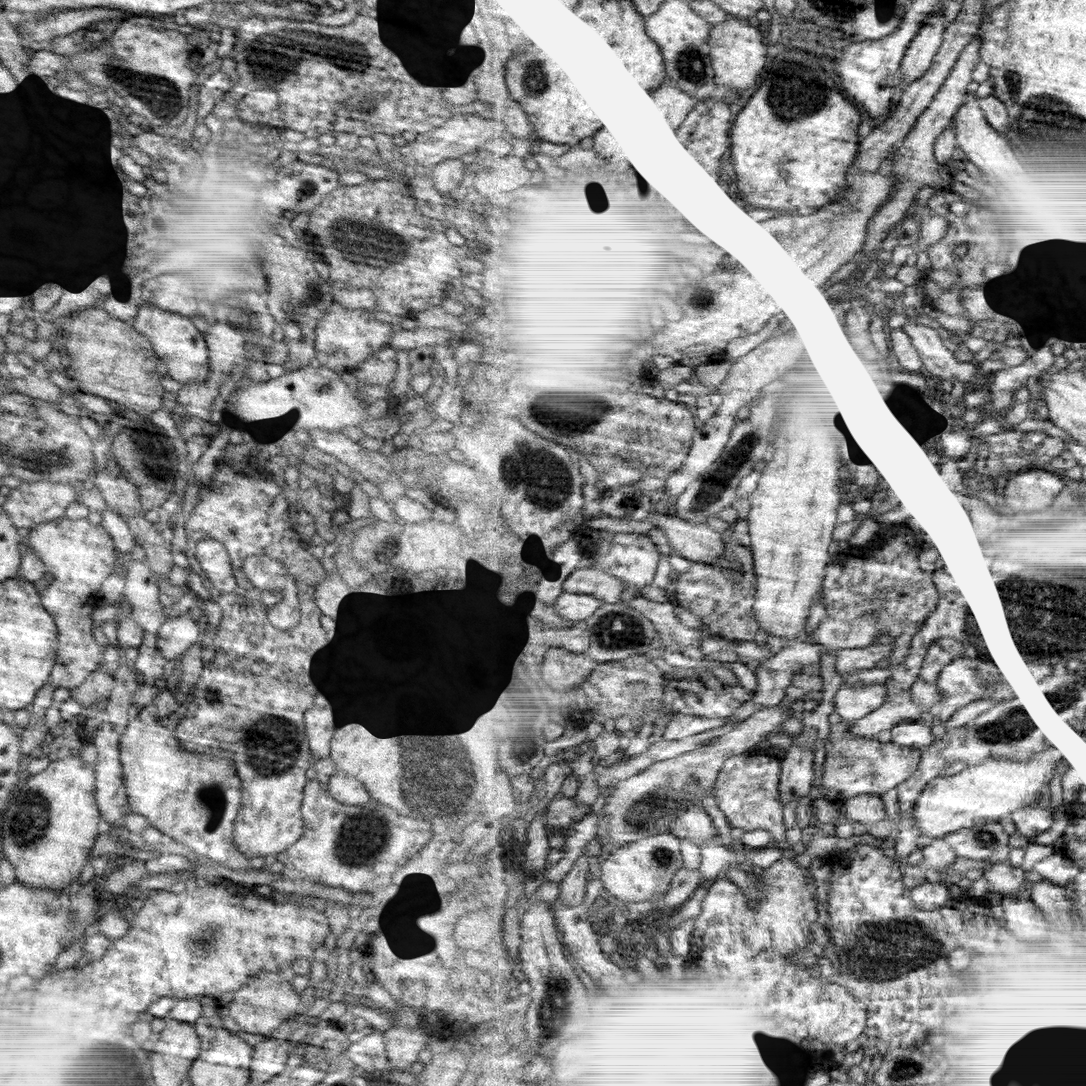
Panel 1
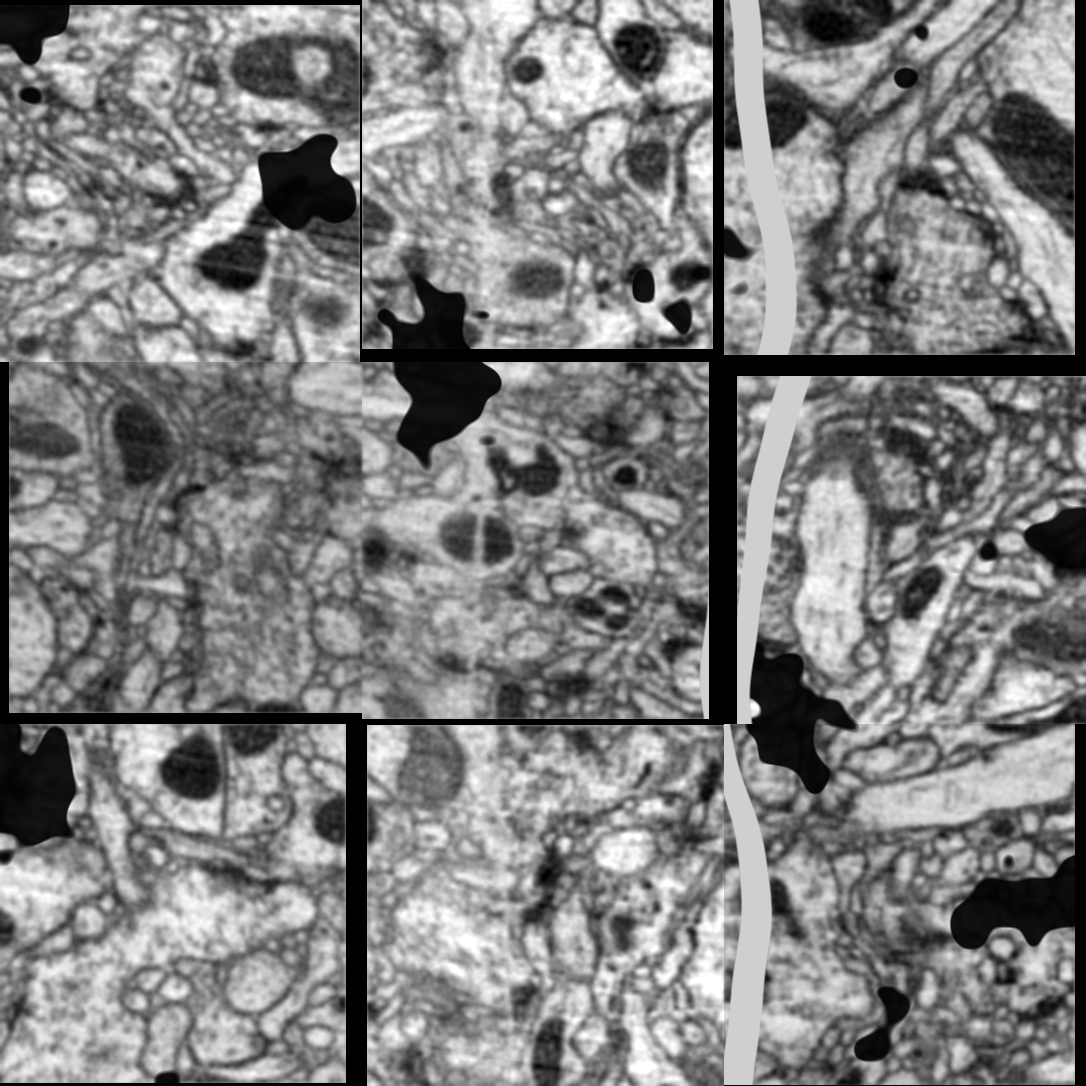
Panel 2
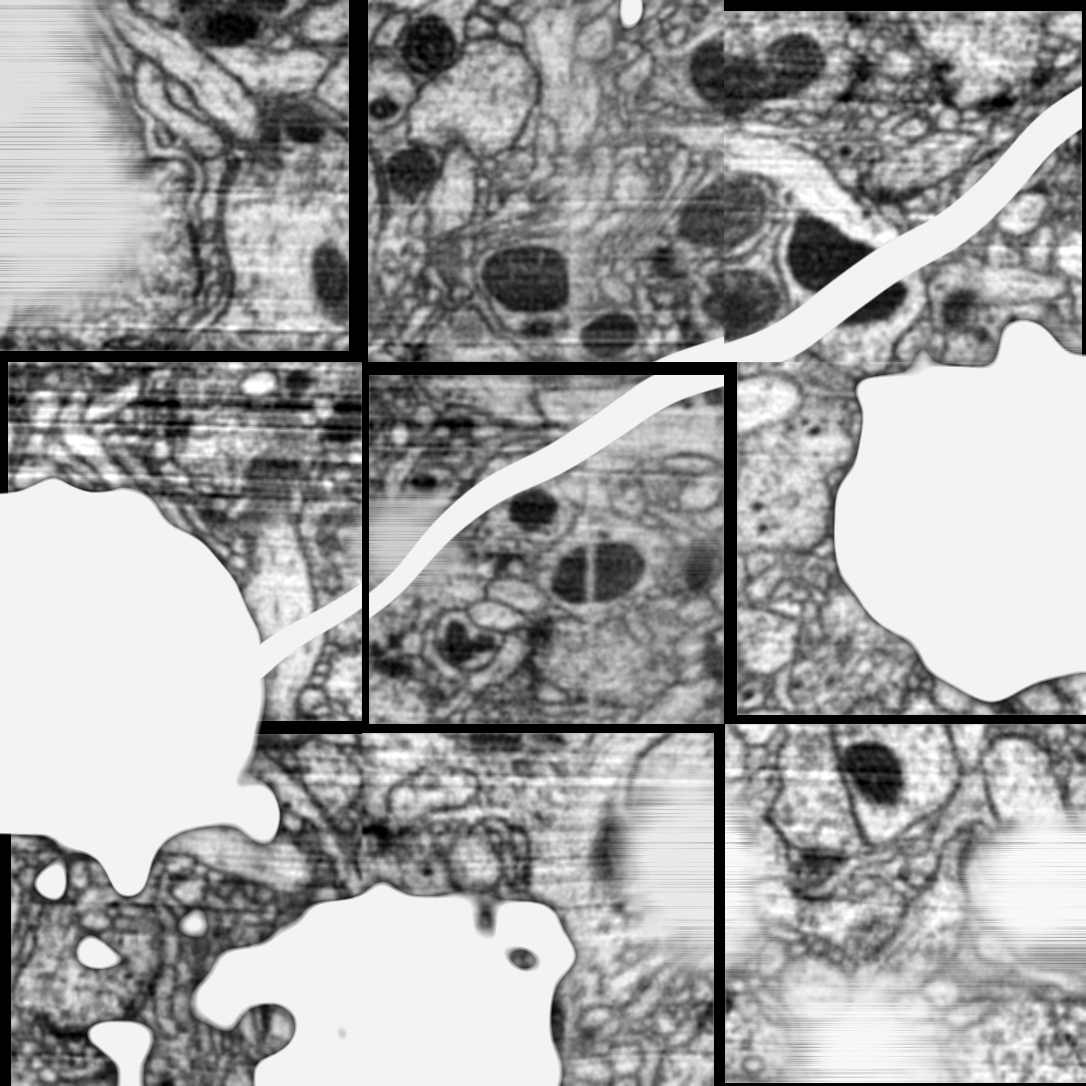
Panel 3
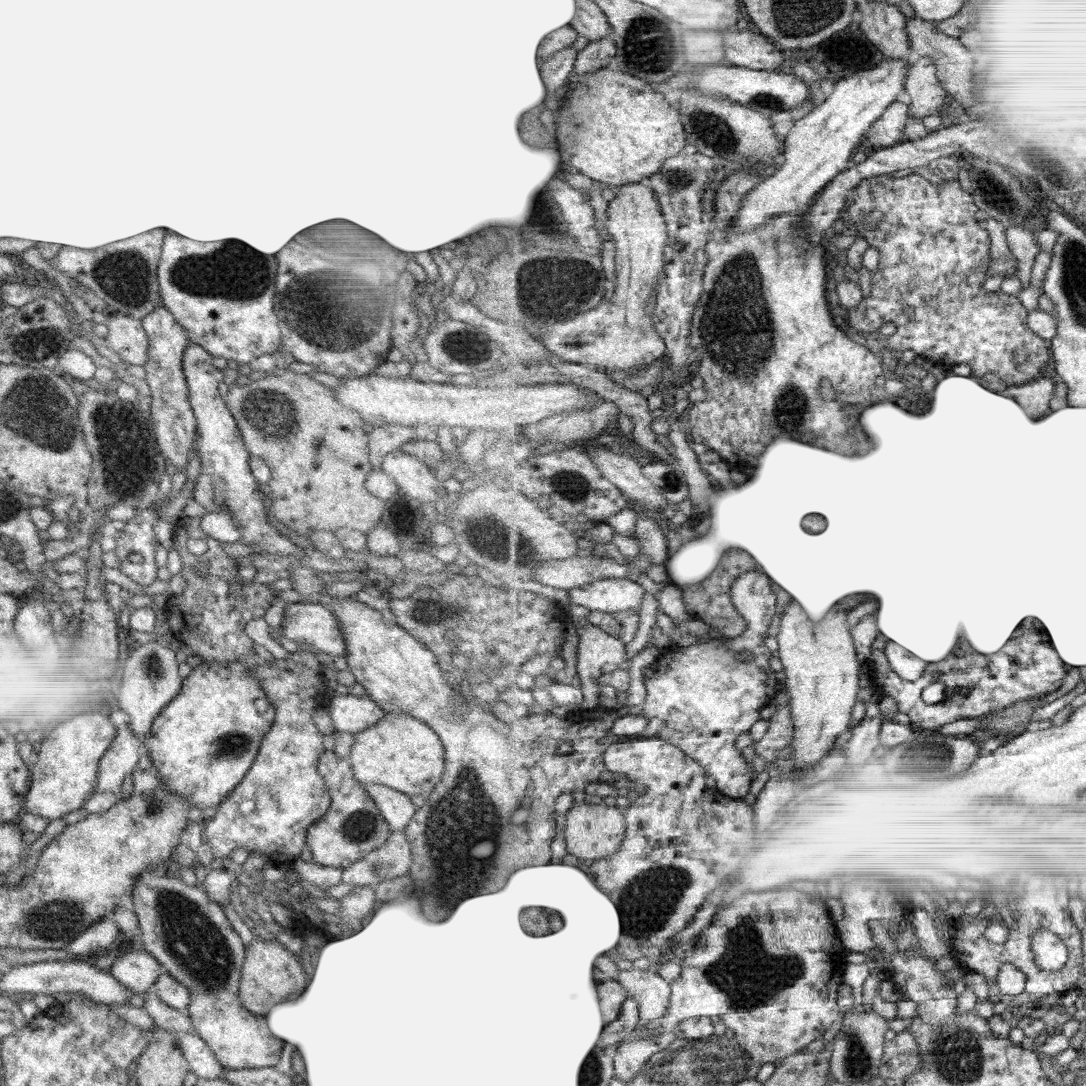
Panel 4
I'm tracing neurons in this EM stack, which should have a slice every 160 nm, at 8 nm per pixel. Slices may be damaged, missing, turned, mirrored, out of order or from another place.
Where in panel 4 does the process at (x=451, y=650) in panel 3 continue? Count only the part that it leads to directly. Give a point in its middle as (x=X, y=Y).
(x=624, y=626)

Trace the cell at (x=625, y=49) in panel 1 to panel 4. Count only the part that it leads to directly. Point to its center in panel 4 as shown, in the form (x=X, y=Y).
(x=616, y=128)

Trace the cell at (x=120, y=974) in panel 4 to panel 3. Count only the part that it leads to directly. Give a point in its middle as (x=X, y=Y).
(x=944, y=992)

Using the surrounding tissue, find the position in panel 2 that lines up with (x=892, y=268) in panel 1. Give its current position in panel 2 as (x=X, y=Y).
(x=876, y=274)

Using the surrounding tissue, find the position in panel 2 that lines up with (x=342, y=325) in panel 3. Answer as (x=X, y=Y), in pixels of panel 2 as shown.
(x=697, y=332)

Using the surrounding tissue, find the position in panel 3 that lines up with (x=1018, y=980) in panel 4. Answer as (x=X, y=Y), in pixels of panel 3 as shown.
(x=86, y=1002)

